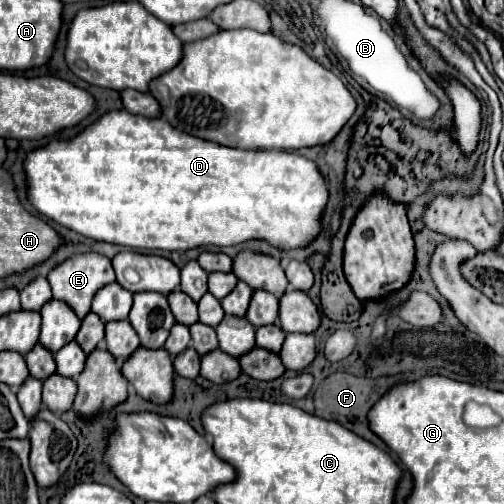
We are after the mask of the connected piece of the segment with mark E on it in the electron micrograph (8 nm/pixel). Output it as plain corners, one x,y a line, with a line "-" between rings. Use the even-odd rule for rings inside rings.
77,254
71,256
69,260
65,260
63,264
59,264
55,270
49,272
49,284
53,288
53,298
65,302
69,308
73,308
73,312
79,316
79,320
83,320
89,312
91,312
91,300
93,296
107,284
115,282
115,272
111,266
111,260
101,256
101,254

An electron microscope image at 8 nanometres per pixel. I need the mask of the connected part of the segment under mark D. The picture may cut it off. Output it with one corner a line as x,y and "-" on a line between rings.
115,110
115,112
101,116
95,124
91,124
87,130
83,130
79,136
71,140
53,140
43,148
33,150
25,160
25,172
27,172
27,182
29,182
29,200
41,214
79,232
81,236
119,244
119,246
141,248
141,250
169,250
169,252
183,250
185,252
185,250
199,248
199,246
235,246
247,240
263,240
279,250
305,248
321,234
321,216
329,202
327,180
319,172
317,164
305,156
299,156
295,152
239,152
237,148
211,144
207,140
199,140
195,136
179,132
163,118
135,116
127,110

